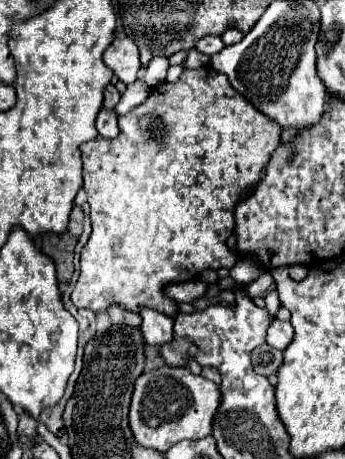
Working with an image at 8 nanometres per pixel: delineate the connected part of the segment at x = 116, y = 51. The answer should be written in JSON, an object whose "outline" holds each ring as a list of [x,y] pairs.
{"outline":[[[130,37],[112,41],[112,45],[104,53],[104,63],[122,83],[134,83],[140,71],[140,55],[136,43]]]}

